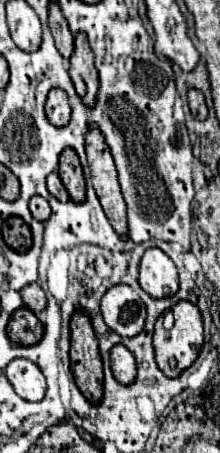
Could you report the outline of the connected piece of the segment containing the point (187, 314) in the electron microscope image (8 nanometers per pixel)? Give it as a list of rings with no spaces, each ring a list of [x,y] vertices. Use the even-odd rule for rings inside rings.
[[[179,301],[173,309],[175,327],[171,331],[163,329],[163,319],[157,319],[153,331],[153,347],[159,369],[167,377],[177,377],[185,371],[199,355],[203,345],[203,321],[199,307],[189,301]],[[175,357],[177,365],[171,367],[169,359]]]

